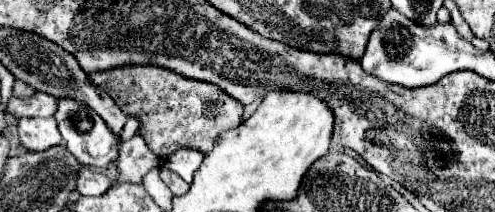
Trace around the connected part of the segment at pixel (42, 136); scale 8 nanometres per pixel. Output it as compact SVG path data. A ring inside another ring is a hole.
M20 118L18 134L20 142L32 152L42 152L50 146L62 144L62 136L54 118Z

